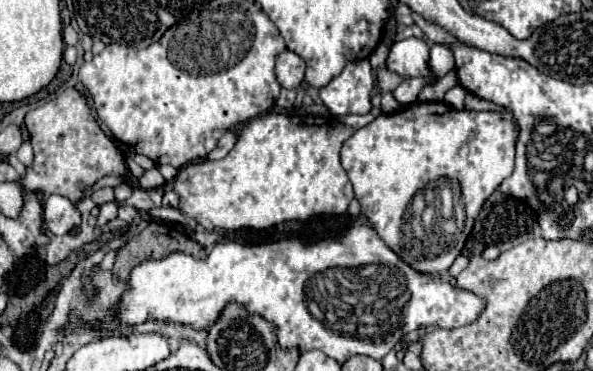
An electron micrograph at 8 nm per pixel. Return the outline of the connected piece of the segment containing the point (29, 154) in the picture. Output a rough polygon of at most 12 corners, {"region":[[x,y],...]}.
{"region":[[29,141],[19,147],[17,159],[25,167],[33,163]]}

